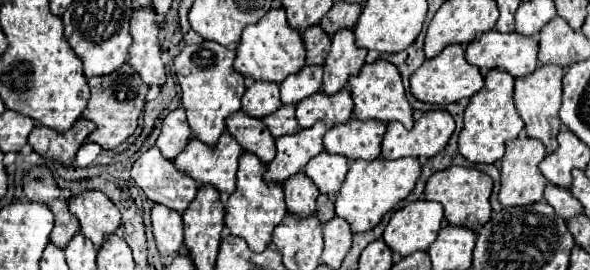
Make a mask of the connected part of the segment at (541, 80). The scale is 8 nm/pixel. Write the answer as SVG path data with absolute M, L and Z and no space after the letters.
M539 66L533 74L515 80L515 106L525 122L525 132L529 138L543 142L547 154L557 150L557 134L561 130L561 80L563 70L559 66Z

